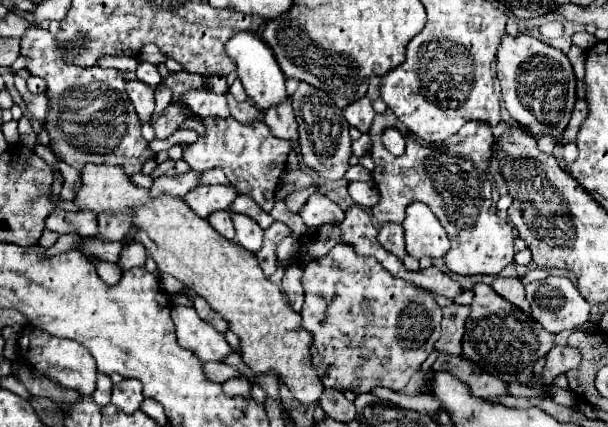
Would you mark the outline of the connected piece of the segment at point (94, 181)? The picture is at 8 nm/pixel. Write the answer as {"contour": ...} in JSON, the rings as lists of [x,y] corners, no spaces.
{"contour":[[[88,165],[82,171],[82,187],[76,193],[76,203],[80,209],[86,211],[106,211],[106,213],[118,213],[118,211],[130,211],[134,209],[134,227],[138,229],[136,239],[142,243],[148,251],[148,255],[154,257],[158,271],[160,273],[170,273],[174,275],[180,283],[184,283],[188,289],[198,293],[208,301],[208,305],[218,311],[228,323],[230,329],[240,337],[242,341],[242,359],[244,363],[254,371],[254,373],[266,373],[266,371],[276,371],[288,389],[292,391],[294,399],[298,399],[302,405],[318,403],[320,395],[324,393],[324,385],[320,377],[316,375],[312,363],[310,363],[310,345],[312,345],[312,335],[302,327],[302,317],[296,313],[288,301],[284,301],[284,295],[280,287],[272,285],[268,277],[262,273],[256,257],[244,247],[236,243],[228,243],[228,239],[220,237],[212,225],[206,219],[200,219],[184,199],[180,197],[168,197],[160,195],[158,199],[148,197],[148,189],[140,189],[132,185],[132,181],[124,175],[120,167],[98,167],[98,165]]]}

